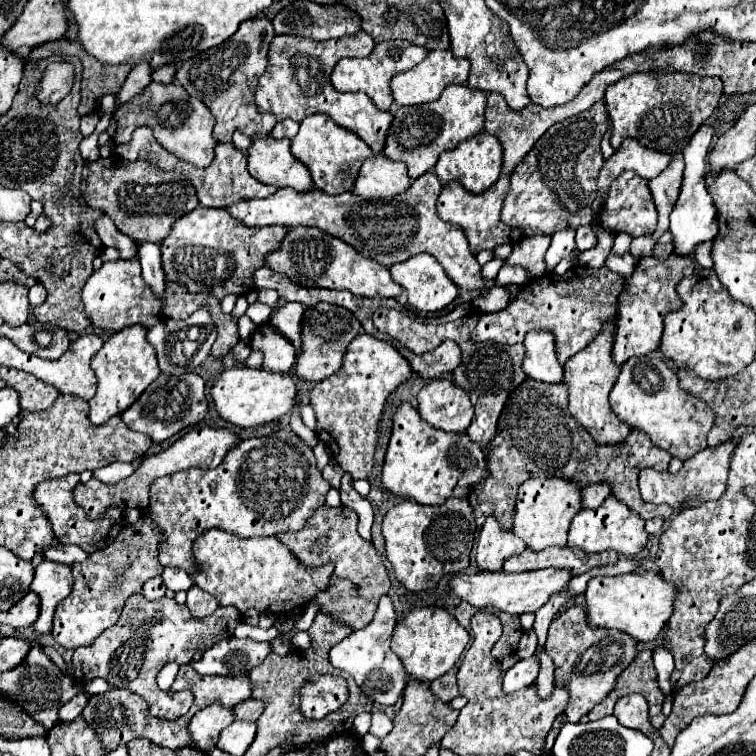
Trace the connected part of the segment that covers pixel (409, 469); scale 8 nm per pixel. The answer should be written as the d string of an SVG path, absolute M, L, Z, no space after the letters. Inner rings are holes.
M402 403L394 415L392 437L382 467L382 483L394 495L412 499L422 505L442 505L450 497L466 499L470 489L488 479L486 457L466 433L446 433L434 429L410 403Z

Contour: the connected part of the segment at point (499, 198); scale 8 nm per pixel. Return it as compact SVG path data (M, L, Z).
M500 177L490 189L482 191L482 193L470 193L466 191L458 181L450 181L440 197L438 197L438 215L442 221L448 221L448 223L454 223L454 225L460 225L466 233L466 239L470 243L470 251L476 255L478 251L482 249L496 249L498 245L502 243L514 243L516 241L516 231L514 227L506 225L502 219L500 219L500 211L502 211L502 203L504 203L504 197L510 189L510 181L508 177Z

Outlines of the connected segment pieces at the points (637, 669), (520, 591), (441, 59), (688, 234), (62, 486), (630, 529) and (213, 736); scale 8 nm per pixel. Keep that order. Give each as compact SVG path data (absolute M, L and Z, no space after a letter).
M640 651L636 655L636 659L628 665L628 669L620 675L614 691L608 695L608 699L604 703L596 705L588 713L588 719L598 721L606 715L612 715L616 701L624 695L630 695L630 693L640 693L646 697L646 701L650 705L650 723L656 729L660 729L664 723L664 715L662 715L664 693L658 687L658 675L656 675L650 651Z
M556 567L538 569L538 571L526 571L526 573L504 573L504 571L496 571L496 573L480 571L476 575L458 573L450 581L450 589L452 589L454 595L458 595L460 599L472 603L478 609L496 607L498 611L506 611L510 615L520 615L520 613L526 613L526 611L534 613L552 595L566 591L572 577L574 577L572 571L568 571L568 569L556 569Z
M430 51L428 57L422 63L418 63L416 67L392 77L392 81L390 81L392 99L400 107L402 105L420 105L420 103L436 101L446 85L466 83L468 73L470 73L470 63L466 59L456 59L452 55L452 51Z
M702 125L692 139L688 141L688 145L684 147L682 155L684 155L684 181L680 187L680 197L670 213L670 231L674 235L674 251L680 255L688 255L696 249L696 245L710 241L718 235L718 219L716 219L716 209L712 203L712 197L706 191L706 155L708 155L708 147L712 141L712 127Z
M66 475L64 479L44 481L44 483L40 483L40 487L36 487L36 503L40 503L44 513L50 517L56 539L62 545L72 543L72 545L78 545L80 549L84 549L86 553L94 553L98 549L108 547L108 543L112 543L112 539L120 533L120 529L124 525L124 513L116 507L110 507L100 519L90 519L86 515L86 511L74 501L74 489L78 483L80 483L80 475Z
M614 495L604 499L604 503L598 509L582 509L574 517L568 533L568 545L580 547L586 553L600 553L606 549L614 549L616 553L622 555L636 555L646 547L646 543L648 543L648 533L644 529L644 519L636 515L636 511L628 509Z
M220 703L204 707L202 711L198 711L192 717L192 721L188 725L188 729L194 737L194 745L202 751L212 749L218 743L220 731L224 727L228 727L232 721L234 721L234 715L232 715L230 707L224 707Z

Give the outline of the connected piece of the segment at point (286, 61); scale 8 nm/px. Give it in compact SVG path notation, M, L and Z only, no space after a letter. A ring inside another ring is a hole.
M366 31L352 37L332 41L312 41L294 35L276 35L268 51L268 69L260 77L256 105L260 111L272 111L278 121L302 121L312 113L324 113L340 127L354 131L374 153L384 151L384 139L392 125L392 113L380 111L364 93L338 93L330 83L334 63L342 57L366 57L374 47L374 39Z

